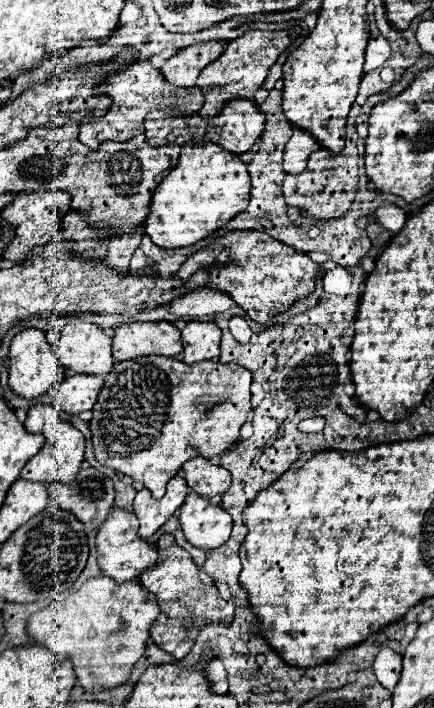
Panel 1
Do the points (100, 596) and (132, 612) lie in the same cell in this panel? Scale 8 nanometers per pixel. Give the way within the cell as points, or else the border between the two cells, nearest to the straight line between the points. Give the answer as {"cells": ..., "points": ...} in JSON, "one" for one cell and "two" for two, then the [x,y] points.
{"cells":"one","points":[[125,609]]}

